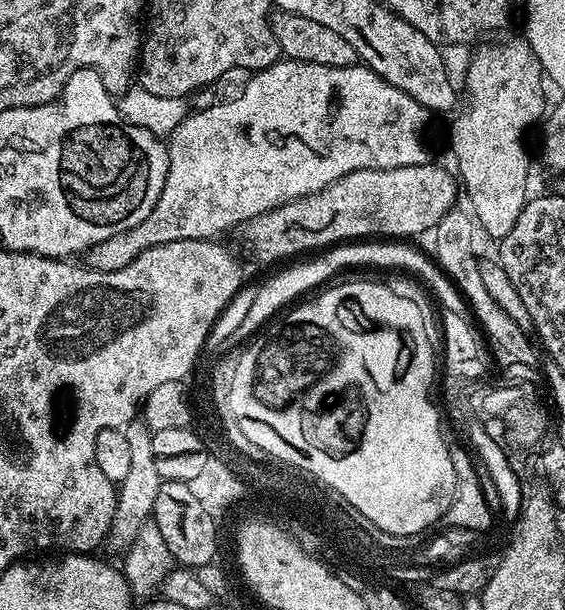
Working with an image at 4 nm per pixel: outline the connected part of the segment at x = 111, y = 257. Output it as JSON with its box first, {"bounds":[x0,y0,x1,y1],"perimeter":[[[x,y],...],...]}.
{"bounds":[83,59,431,273],"perimeter":[[[282,59],[266,69],[258,69],[252,74],[253,77],[245,85],[241,97],[233,97],[222,105],[213,105],[210,109],[201,109],[190,112],[175,127],[175,131],[169,134],[167,144],[169,146],[169,170],[167,179],[163,183],[163,191],[147,219],[119,235],[111,235],[111,239],[103,239],[103,243],[95,243],[90,249],[85,250],[83,261],[88,268],[104,273],[119,271],[119,267],[127,267],[142,253],[151,247],[159,247],[163,243],[175,243],[183,239],[192,241],[203,241],[206,239],[217,239],[228,229],[244,226],[246,221],[255,219],[272,209],[278,209],[294,201],[296,197],[306,197],[315,191],[323,191],[331,183],[343,179],[343,175],[351,175],[356,169],[398,169],[399,167],[415,167],[416,165],[430,164],[429,149],[425,146],[425,132],[429,129],[431,114],[424,109],[411,95],[399,91],[399,87],[391,87],[387,79],[383,79],[375,71],[371,71],[364,63],[358,63],[351,67],[323,67],[315,63],[303,63],[302,61],[290,61]]]}

